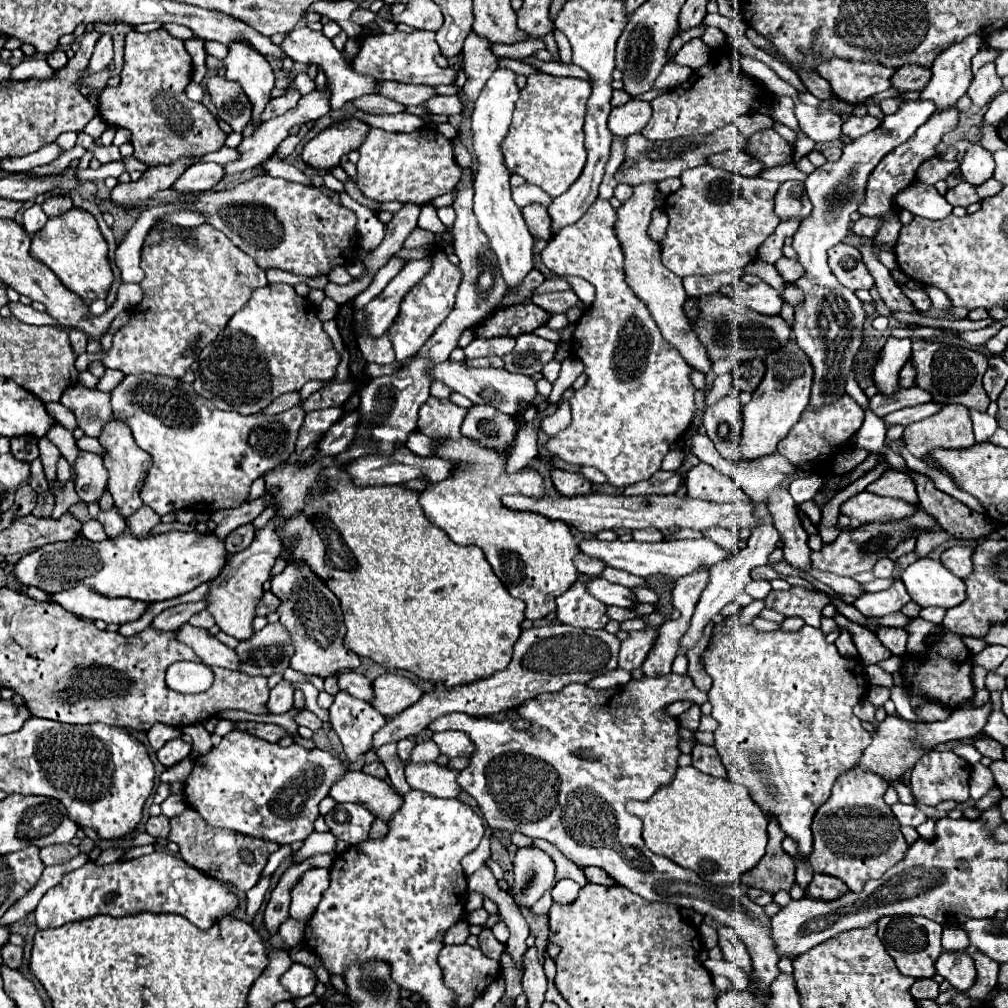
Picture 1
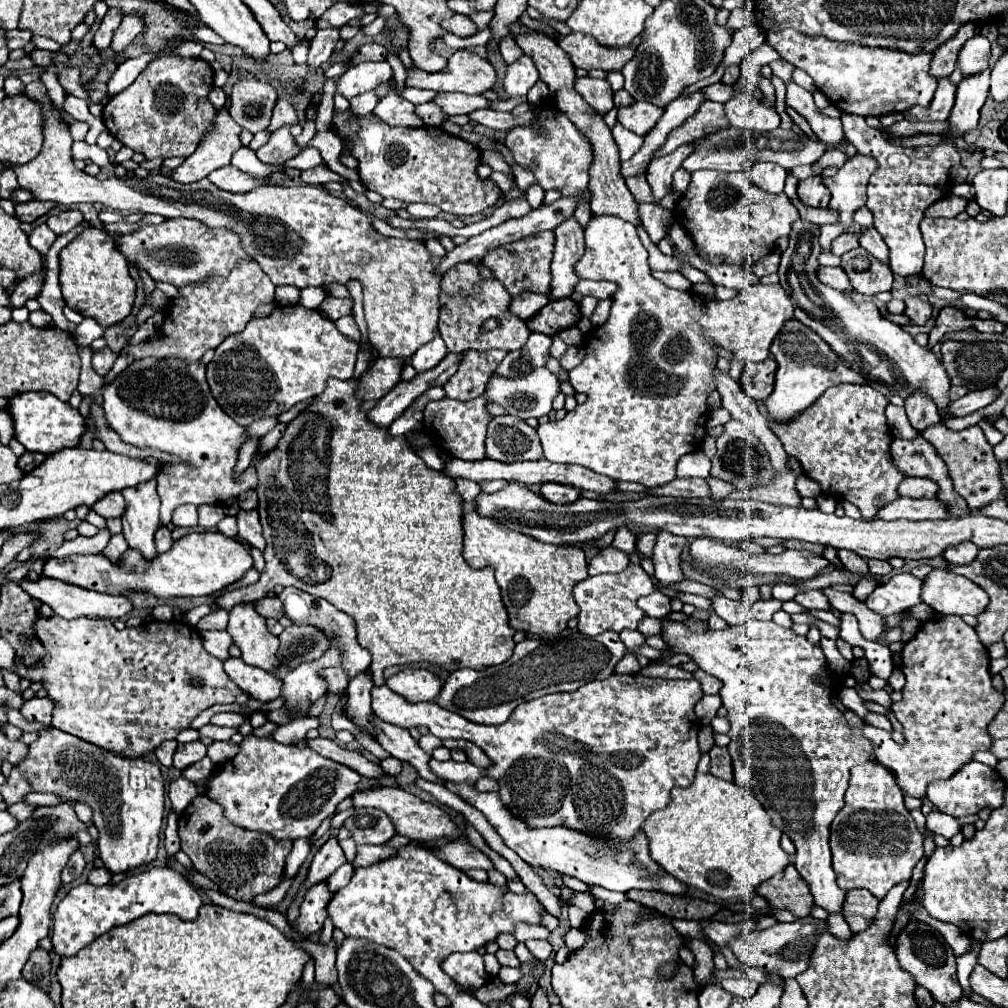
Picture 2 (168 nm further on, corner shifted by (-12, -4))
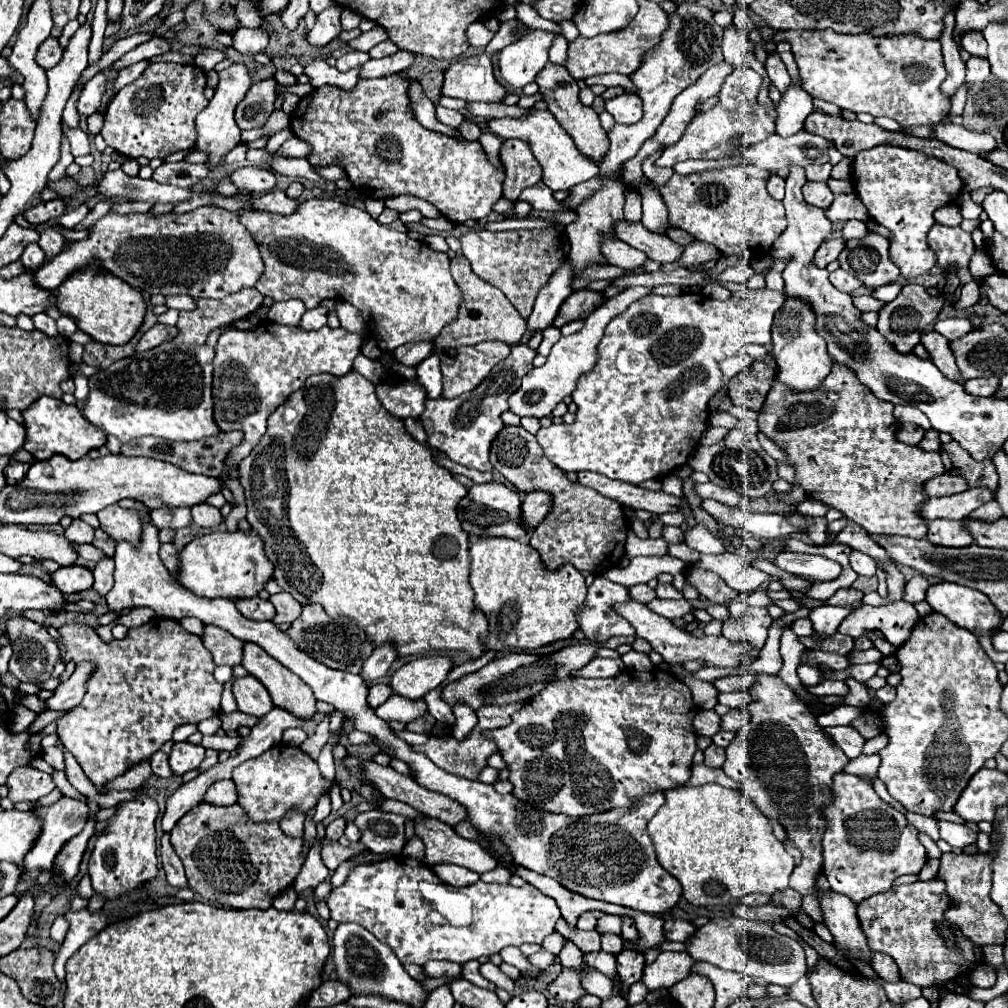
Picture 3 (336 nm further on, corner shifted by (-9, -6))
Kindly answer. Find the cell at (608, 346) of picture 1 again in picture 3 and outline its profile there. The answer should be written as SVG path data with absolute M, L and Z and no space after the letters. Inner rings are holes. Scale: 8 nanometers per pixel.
M743 289L727 301L715 301L699 293L681 293L675 297L647 295L633 303L625 313L611 319L597 345L595 367L581 375L573 391L577 403L575 423L541 427L537 441L545 457L563 471L595 471L609 479L641 485L647 479L661 479L683 467L701 433L707 429L709 397L723 385L719 361L739 353L747 343L767 345L771 339L773 317L783 307L785 295L771 289Z

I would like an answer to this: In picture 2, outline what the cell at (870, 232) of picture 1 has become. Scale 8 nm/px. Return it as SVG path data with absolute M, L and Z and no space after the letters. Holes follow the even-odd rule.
M842 233L840 237L836 237L836 243L832 243L832 253L842 257L844 253L852 251L854 247L858 247L858 233Z

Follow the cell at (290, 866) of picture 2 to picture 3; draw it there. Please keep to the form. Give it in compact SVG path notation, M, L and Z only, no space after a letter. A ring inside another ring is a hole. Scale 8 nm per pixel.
M325 795L325 797L321 797L321 801L317 803L317 807L315 807L315 815L313 815L313 823L317 825L317 823L321 823L329 813L331 813L331 801L329 801L329 797Z

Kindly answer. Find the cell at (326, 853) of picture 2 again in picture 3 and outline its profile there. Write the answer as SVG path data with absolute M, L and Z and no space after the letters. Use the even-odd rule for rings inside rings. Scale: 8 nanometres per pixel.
M343 817L331 821L331 823L327 825L327 829L325 829L325 831L327 831L327 839L329 839L329 841L337 841L337 839L343 835L345 825L347 825L347 821L345 821Z

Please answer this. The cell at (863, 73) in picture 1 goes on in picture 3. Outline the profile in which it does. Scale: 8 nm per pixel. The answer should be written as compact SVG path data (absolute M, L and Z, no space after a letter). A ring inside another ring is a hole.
M829 29L825 31L777 31L771 41L789 43L795 63L799 67L803 87L811 97L829 101L839 109L853 113L869 113L873 117L891 117L901 127L915 125L933 125L947 117L949 99L939 91L945 79L945 67L941 59L941 43L917 39L917 35L889 35L889 37L871 37L871 35L841 35Z

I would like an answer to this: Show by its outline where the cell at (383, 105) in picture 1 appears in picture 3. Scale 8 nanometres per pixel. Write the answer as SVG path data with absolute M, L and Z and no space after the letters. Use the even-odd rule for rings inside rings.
M435 107L435 113L437 113L437 119L441 121L441 123L445 123L445 125L449 125L449 127L453 127L453 129L457 129L463 121L465 121L465 117L459 113L459 111L453 111L453 109L445 109L445 107Z

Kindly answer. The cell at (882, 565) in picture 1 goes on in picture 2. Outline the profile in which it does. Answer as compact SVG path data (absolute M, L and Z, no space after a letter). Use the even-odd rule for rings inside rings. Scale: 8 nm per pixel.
M868 559L868 569L874 573L874 575L886 575L892 571L892 567L888 565L888 561L880 561L880 559Z

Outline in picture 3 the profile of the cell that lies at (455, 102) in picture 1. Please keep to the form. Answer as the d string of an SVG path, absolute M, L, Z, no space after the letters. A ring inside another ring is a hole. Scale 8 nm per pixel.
M531 107L523 117L517 117L517 119L515 117L489 119L487 125L489 125L489 131L495 133L497 137L501 137L501 139L521 139L521 141L525 141L531 147L531 151L535 153L541 167L543 167L543 183L553 191L569 191L577 183L583 183L583 181L587 181L587 179L591 179L593 175L599 173L599 167L591 159L585 159L577 151L571 135L557 123L557 119L549 111L539 111L539 109Z

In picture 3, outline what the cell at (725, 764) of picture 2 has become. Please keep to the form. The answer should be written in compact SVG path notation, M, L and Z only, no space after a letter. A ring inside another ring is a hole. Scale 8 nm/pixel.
M709 745L705 749L705 761L703 761L707 767L717 767L721 769L723 763L725 763L725 749L717 747L717 745Z

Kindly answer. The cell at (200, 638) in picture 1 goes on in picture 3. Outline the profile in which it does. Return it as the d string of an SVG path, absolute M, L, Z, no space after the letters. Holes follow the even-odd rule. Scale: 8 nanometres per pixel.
M245 675L233 681L233 695L237 701L239 711L249 713L249 715L265 715L271 707L273 701L269 697L269 691L259 683L259 679L253 679L253 675Z

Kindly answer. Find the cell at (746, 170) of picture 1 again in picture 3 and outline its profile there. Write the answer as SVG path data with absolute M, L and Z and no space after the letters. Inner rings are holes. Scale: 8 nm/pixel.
M771 173L769 179L767 179L767 191L773 199L783 199L783 187L785 187L785 181L777 175L777 173Z

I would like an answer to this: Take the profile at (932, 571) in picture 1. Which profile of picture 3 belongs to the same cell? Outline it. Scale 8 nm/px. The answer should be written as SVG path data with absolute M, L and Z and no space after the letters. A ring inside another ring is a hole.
M941 581L927 589L925 601L933 611L945 615L949 621L973 633L991 635L1001 627L1001 617L997 615L997 609L989 603L989 599L969 587Z

